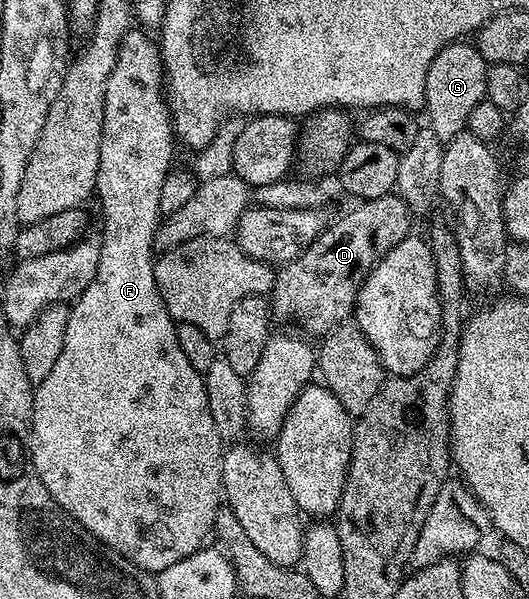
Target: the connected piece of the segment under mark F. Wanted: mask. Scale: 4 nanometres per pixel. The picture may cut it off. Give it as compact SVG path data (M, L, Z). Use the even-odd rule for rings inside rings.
M135 27L123 36L117 47L113 71L109 71L109 83L105 83L101 159L97 163L94 192L97 201L99 197L100 207L103 208L103 239L98 242L100 258L97 259L94 279L70 306L65 327L65 347L61 347L61 355L57 355L57 363L53 363L53 371L49 371L49 375L45 375L45 379L34 386L29 448L31 462L41 483L45 483L45 491L53 495L53 499L73 520L81 523L81 527L90 531L91 536L98 539L102 545L108 545L110 549L127 557L137 567L157 575L165 567L173 567L173 563L193 555L204 544L203 536L206 533L208 536L214 530L215 516L221 508L221 462L225 443L217 435L217 427L213 427L213 415L209 415L209 395L205 391L204 374L199 373L197 367L189 363L185 351L181 351L181 343L177 343L175 330L177 322L169 315L155 282L156 258L151 257L153 238L161 220L159 212L161 187L173 168L171 160L175 157L177 138L175 130L171 128L167 108L165 74L163 58L159 55L159 43L152 34L150 37L147 33L150 32Z

